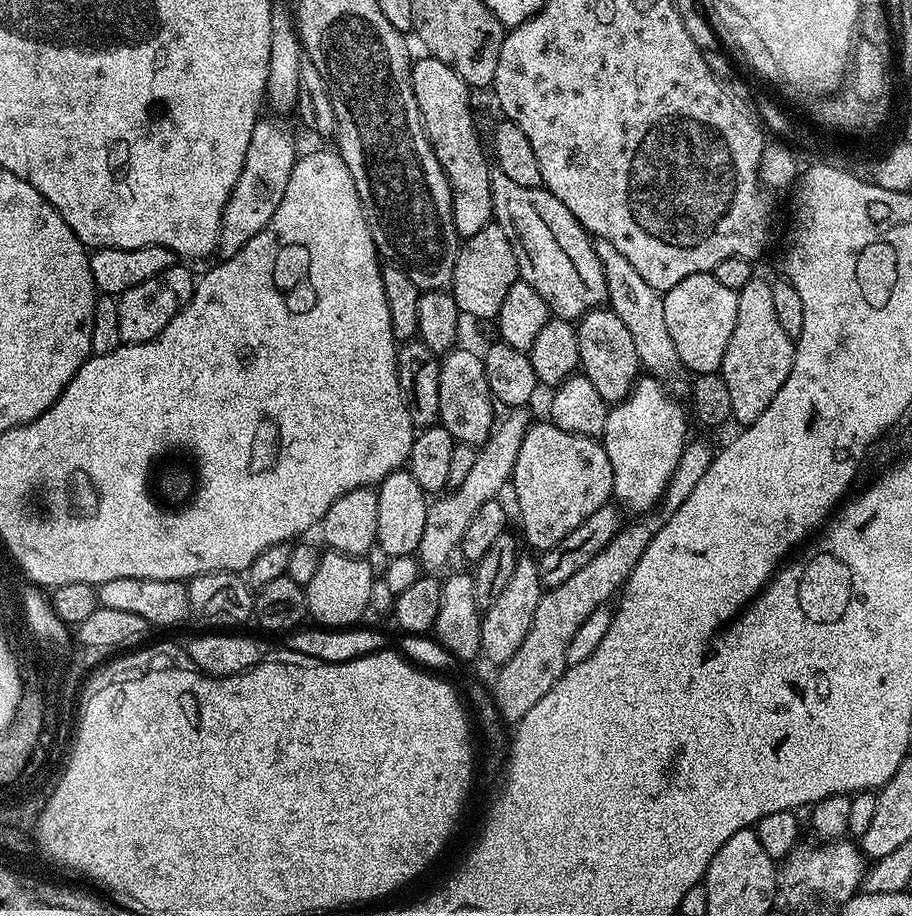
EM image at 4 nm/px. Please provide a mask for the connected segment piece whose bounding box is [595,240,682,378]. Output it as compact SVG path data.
M596 240L595 246L598 258L602 262L602 270L606 274L607 303L612 311L618 314L618 318L626 322L626 330L630 330L630 338L634 338L634 350L638 350L641 365L657 378L672 376L676 371L681 371L678 350L674 350L674 338L670 338L670 330L666 330L663 295L646 286L642 274L638 274L638 270L634 270L634 266L630 266L626 257L618 254L618 250L610 246L610 242Z

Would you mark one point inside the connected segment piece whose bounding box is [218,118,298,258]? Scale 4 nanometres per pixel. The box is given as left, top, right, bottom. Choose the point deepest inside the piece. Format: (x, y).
(271, 155)

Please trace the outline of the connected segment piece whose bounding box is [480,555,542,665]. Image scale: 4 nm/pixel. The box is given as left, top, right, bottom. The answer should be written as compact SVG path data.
M521 555L514 566L514 574L510 574L510 582L506 582L502 594L494 598L491 606L483 609L480 618L480 650L481 653L493 659L498 665L504 665L513 658L515 651L522 645L530 624L534 619L534 610L538 607L542 585L540 573L535 559Z

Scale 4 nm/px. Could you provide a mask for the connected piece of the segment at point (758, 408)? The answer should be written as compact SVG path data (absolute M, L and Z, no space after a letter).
M754 278L746 282L736 297L738 318L734 322L734 334L726 346L719 373L726 382L726 390L730 390L732 420L738 422L737 425L747 426L764 413L770 402L774 402L774 394L778 394L778 390L782 390L782 382L790 378L796 349L793 337L788 336L778 323L772 285L767 279Z

